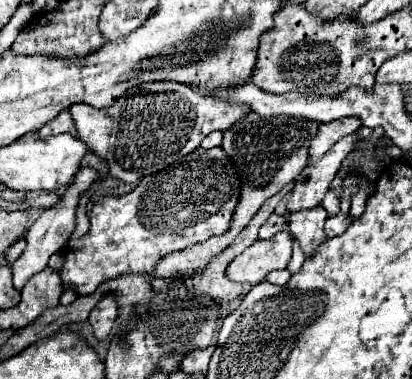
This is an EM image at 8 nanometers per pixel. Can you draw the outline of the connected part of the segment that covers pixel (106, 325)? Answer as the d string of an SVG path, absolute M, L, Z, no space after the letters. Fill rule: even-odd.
M108 294L108 298L104 296L92 310L88 322L92 326L92 332L98 340L106 340L106 336L110 334L110 328L116 320L116 298L112 298L112 294Z

